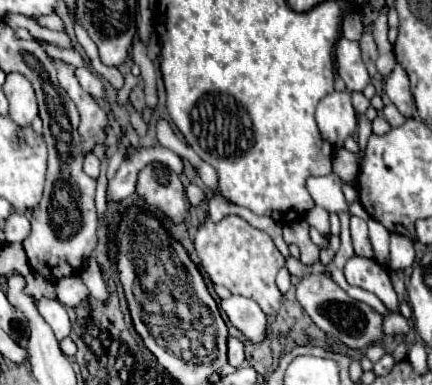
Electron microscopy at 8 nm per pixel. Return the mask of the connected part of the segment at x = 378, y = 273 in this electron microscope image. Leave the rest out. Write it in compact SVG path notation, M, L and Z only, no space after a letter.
M354 255L346 261L344 275L350 285L374 293L390 311L398 311L398 297L392 287L388 269L378 261Z

